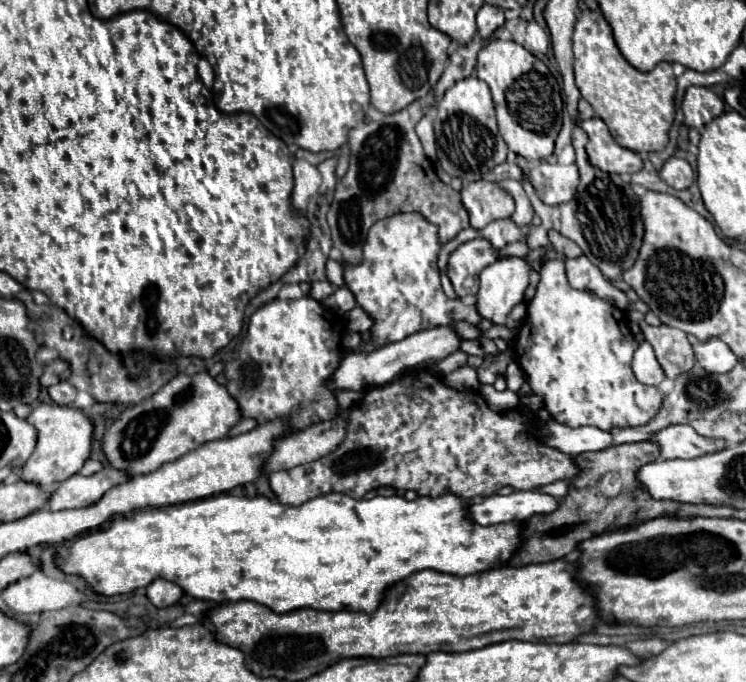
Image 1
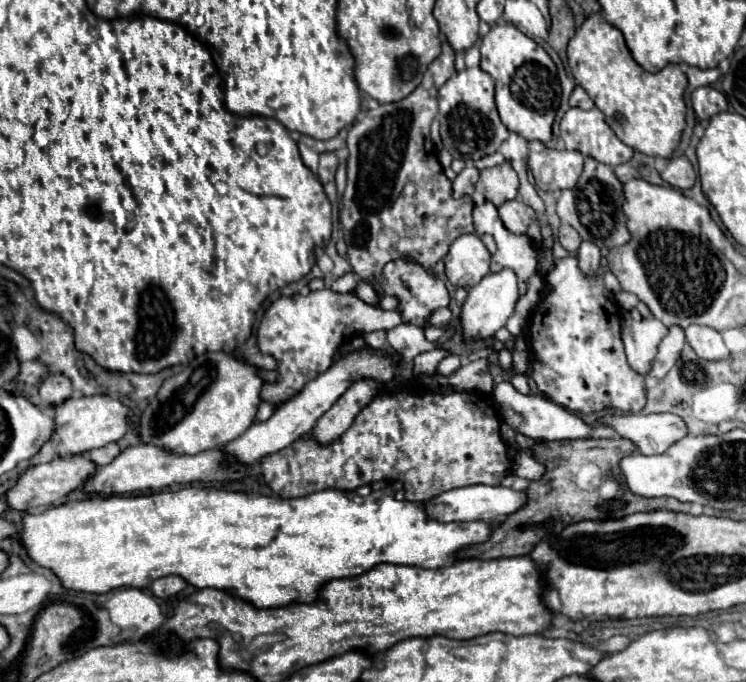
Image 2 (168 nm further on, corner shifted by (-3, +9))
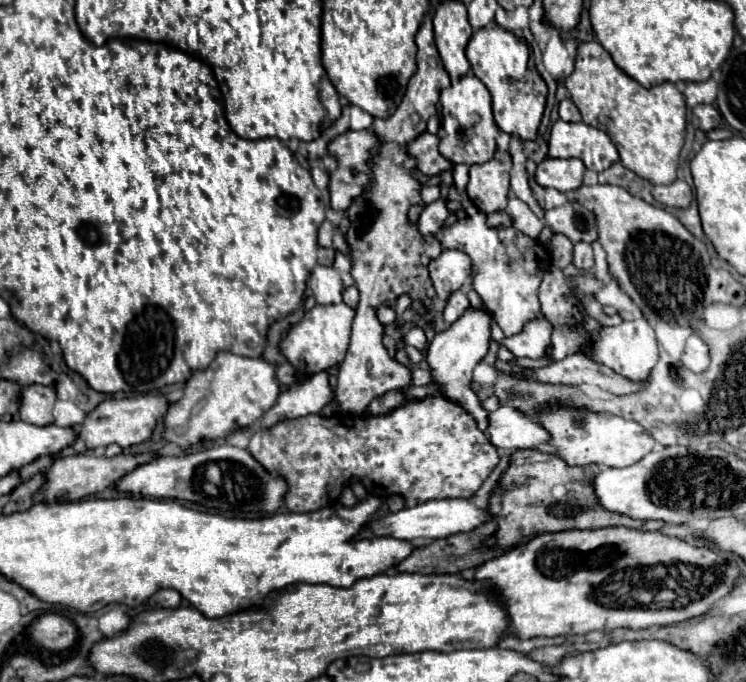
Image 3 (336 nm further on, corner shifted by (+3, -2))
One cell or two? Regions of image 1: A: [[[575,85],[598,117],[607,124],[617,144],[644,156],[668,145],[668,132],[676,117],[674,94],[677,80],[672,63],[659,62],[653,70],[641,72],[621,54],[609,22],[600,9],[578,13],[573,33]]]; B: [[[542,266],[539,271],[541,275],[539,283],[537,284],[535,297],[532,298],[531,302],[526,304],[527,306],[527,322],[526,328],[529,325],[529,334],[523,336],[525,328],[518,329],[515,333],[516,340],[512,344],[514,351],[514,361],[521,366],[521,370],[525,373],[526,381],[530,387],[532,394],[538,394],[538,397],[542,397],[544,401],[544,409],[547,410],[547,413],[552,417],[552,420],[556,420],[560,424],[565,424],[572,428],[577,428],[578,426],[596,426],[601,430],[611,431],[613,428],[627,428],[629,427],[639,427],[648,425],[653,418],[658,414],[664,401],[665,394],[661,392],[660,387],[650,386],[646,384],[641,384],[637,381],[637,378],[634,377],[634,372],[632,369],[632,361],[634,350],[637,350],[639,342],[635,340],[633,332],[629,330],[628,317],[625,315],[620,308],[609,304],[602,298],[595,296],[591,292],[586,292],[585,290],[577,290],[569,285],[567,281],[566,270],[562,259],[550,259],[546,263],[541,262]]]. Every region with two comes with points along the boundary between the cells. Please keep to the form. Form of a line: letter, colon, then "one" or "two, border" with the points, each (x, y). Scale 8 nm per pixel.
A: one
B: one

